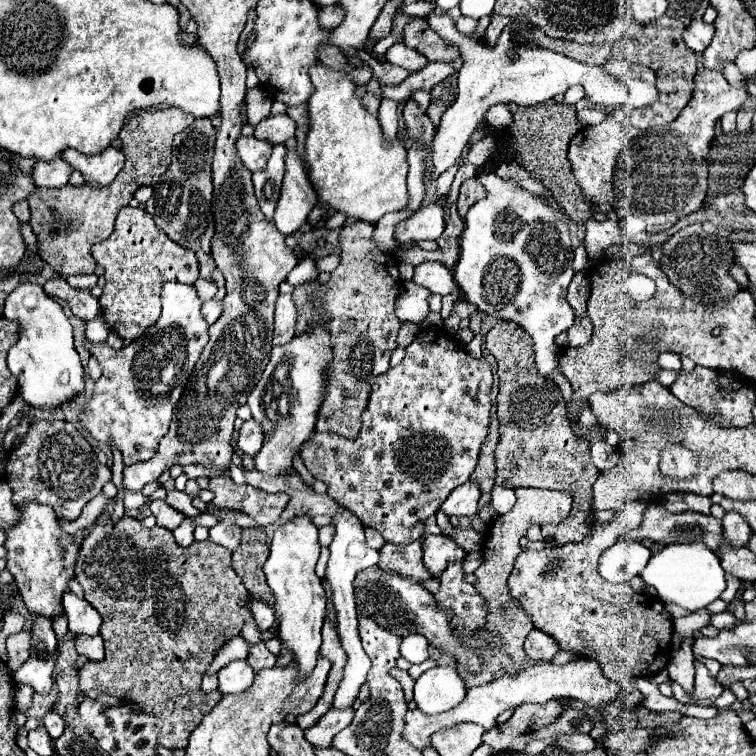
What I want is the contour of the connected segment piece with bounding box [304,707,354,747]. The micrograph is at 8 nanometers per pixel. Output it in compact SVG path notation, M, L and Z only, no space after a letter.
M348 707L348 709L330 709L326 715L320 717L320 721L316 725L312 725L310 729L304 731L304 737L314 747L330 747L334 735L340 733L344 727L348 727L348 723L352 723L352 717L354 717L352 707Z

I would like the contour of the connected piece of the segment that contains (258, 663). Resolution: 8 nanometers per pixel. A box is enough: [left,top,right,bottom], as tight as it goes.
[246,641,276,671]

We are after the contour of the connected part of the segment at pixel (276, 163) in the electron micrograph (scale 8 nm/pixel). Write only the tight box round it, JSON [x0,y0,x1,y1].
[252,145,286,219]

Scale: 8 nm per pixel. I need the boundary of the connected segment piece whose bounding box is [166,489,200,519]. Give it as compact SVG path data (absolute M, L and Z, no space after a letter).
M172 489L172 491L168 491L168 497L166 497L166 503L170 505L170 507L174 507L176 511L180 511L182 515L186 515L186 517L196 517L200 511L192 505L192 499L184 493L184 491L176 491L176 489Z

